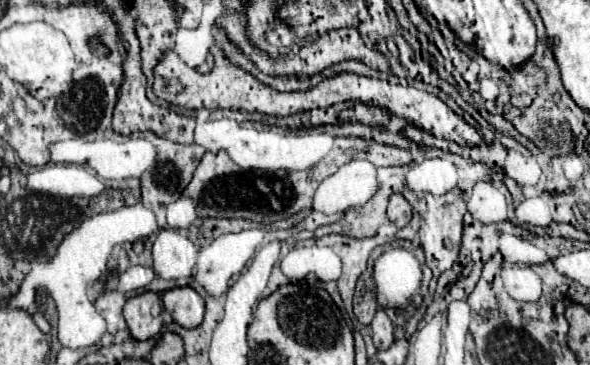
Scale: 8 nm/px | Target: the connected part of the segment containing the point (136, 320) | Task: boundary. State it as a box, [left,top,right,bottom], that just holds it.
[123,292,163,340]

